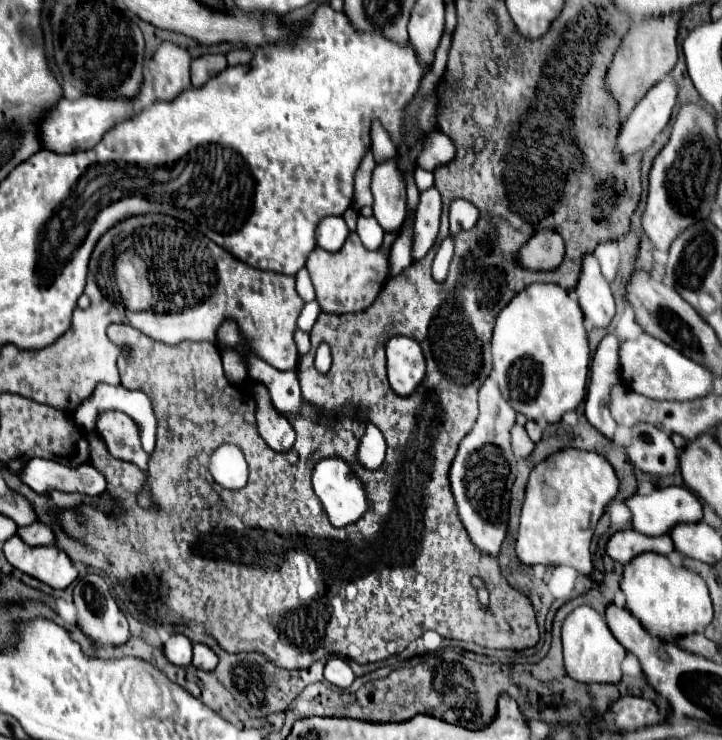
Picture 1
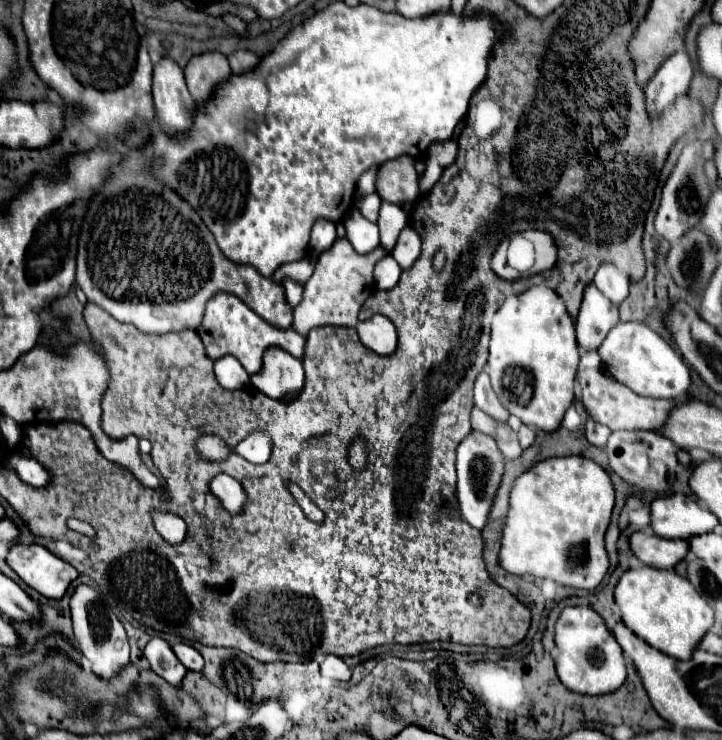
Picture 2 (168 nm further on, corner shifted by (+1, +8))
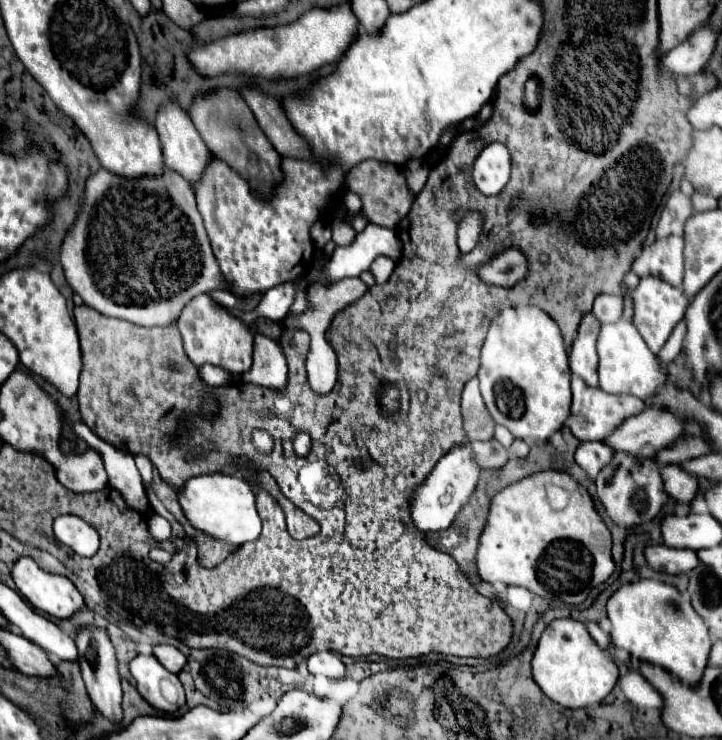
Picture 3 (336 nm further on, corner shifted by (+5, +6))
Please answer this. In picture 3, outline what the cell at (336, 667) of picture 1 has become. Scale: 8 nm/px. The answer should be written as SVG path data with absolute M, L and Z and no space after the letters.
M319 651L319 653L313 653L309 657L309 671L313 675L325 675L325 677L331 677L331 679L341 679L345 677L345 665L341 663L341 659L331 653L331 651Z

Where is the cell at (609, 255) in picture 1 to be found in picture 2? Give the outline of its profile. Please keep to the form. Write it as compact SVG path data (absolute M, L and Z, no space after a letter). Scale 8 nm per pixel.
M603 263L599 267L599 271L595 273L595 285L615 305L623 303L629 295L629 279L611 263Z

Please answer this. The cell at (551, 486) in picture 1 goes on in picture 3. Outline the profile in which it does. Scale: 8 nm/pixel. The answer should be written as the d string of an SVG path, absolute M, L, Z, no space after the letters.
M539 471L519 479L517 483L511 483L493 497L489 521L483 529L481 545L477 551L477 567L481 577L489 583L501 581L505 585L521 585L539 597L577 605L587 599L591 587L601 585L615 569L611 559L611 533L597 513L589 491L575 477L565 471Z

